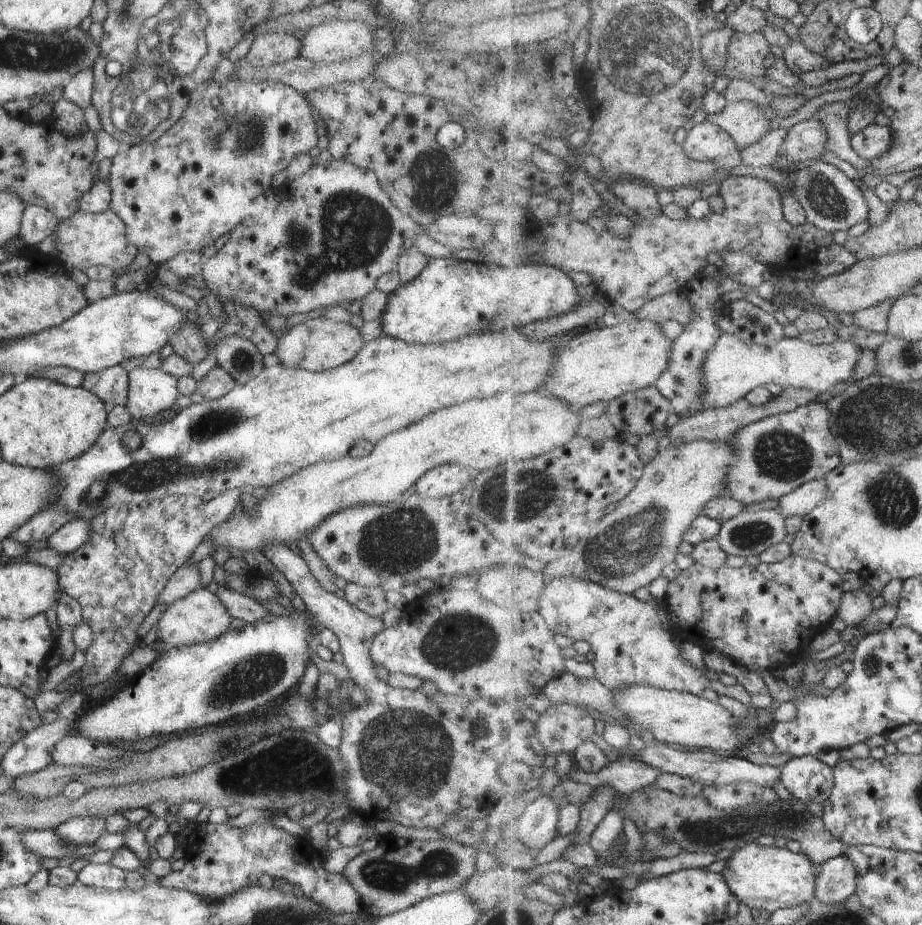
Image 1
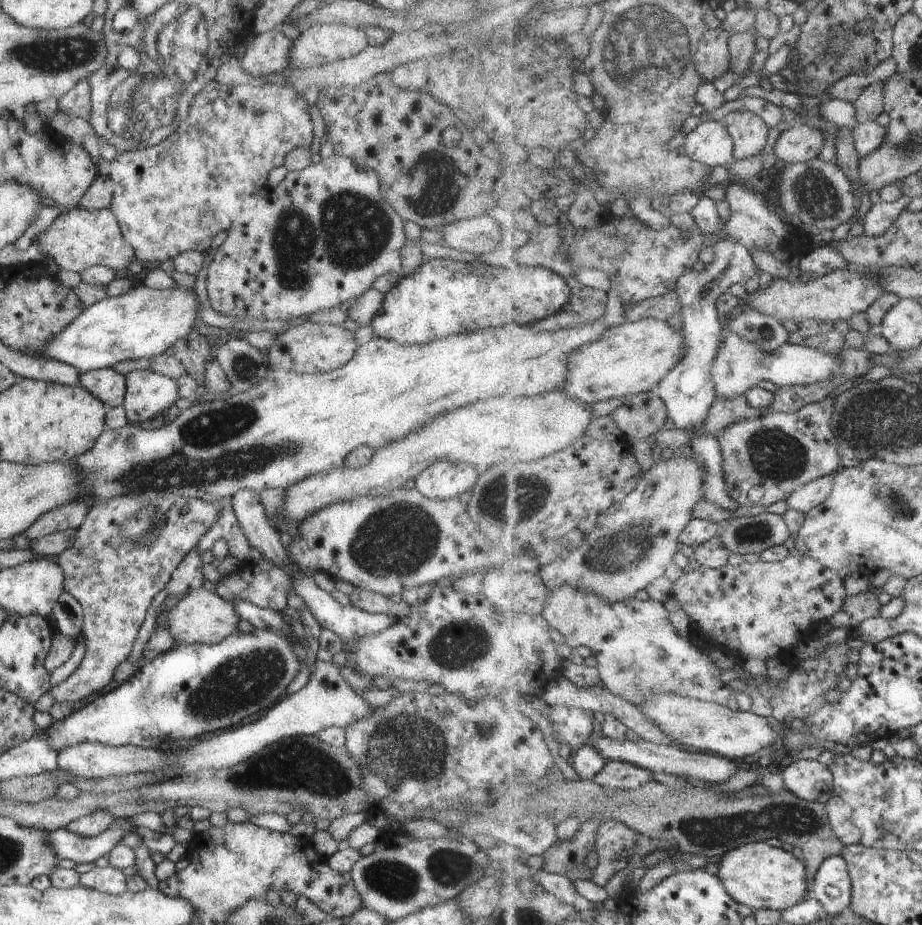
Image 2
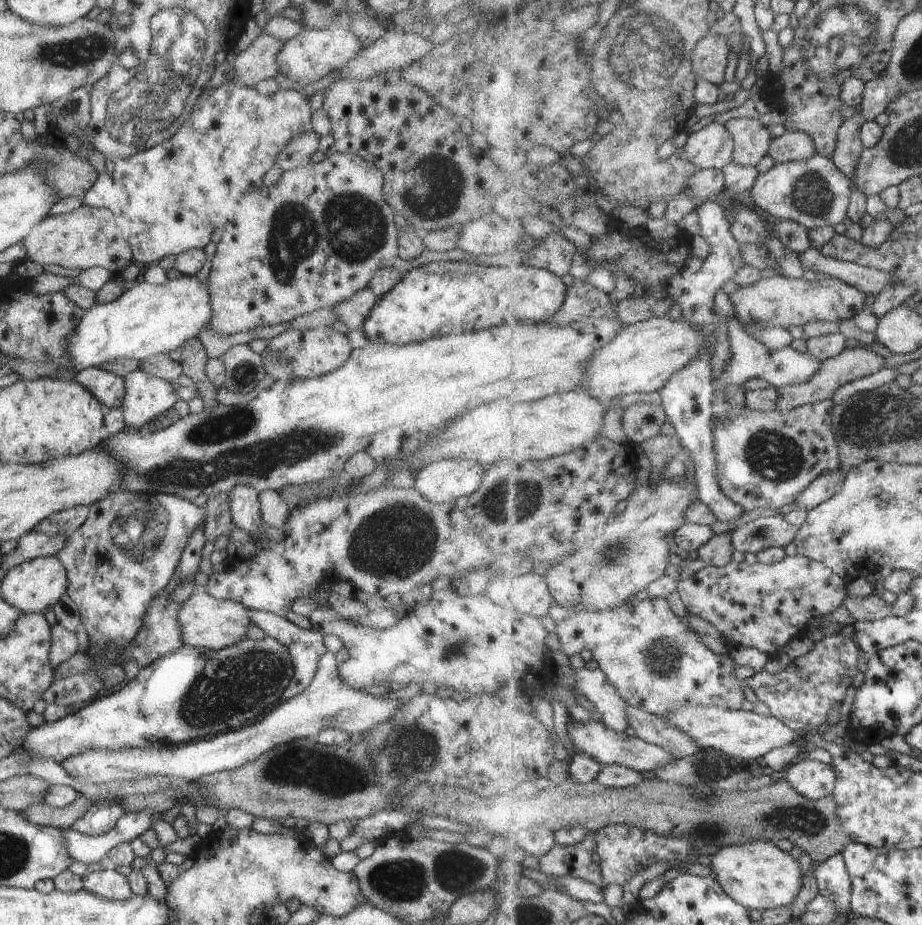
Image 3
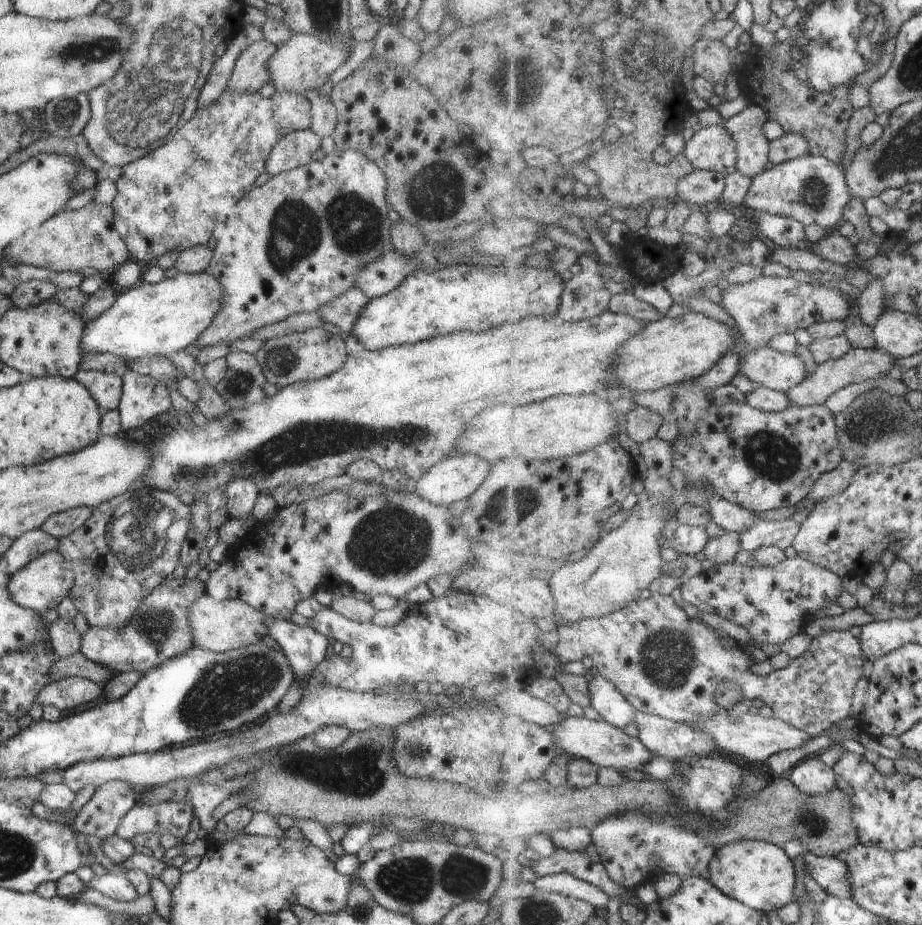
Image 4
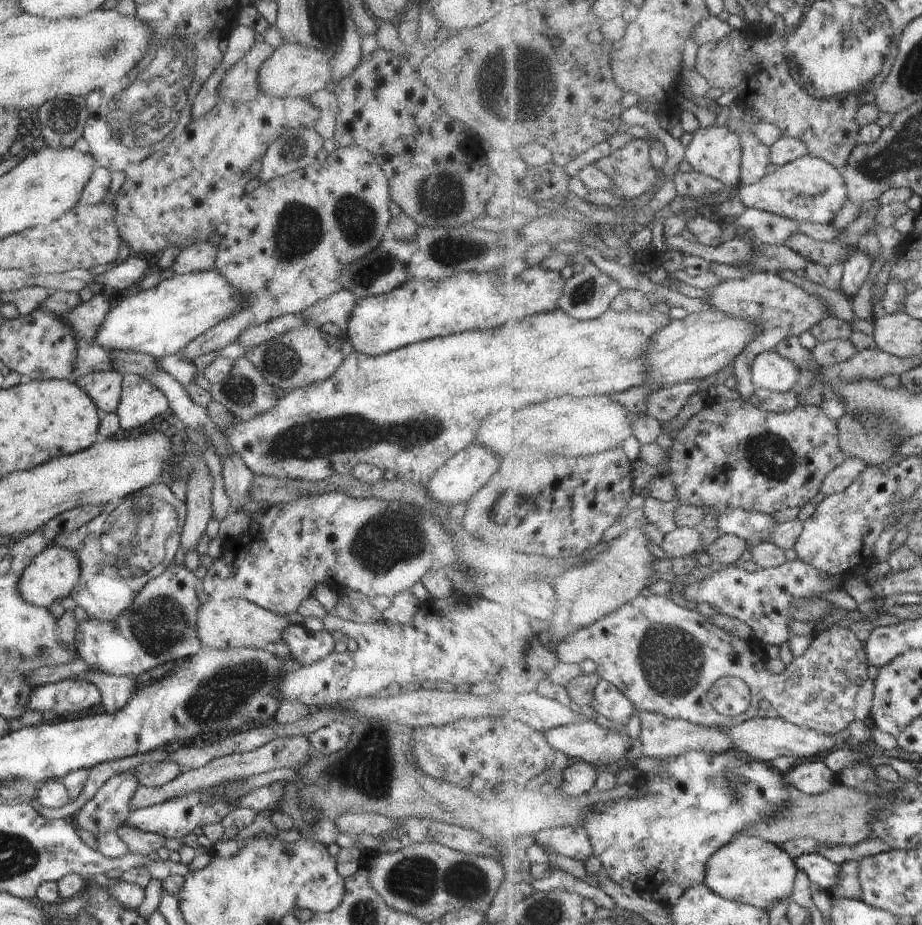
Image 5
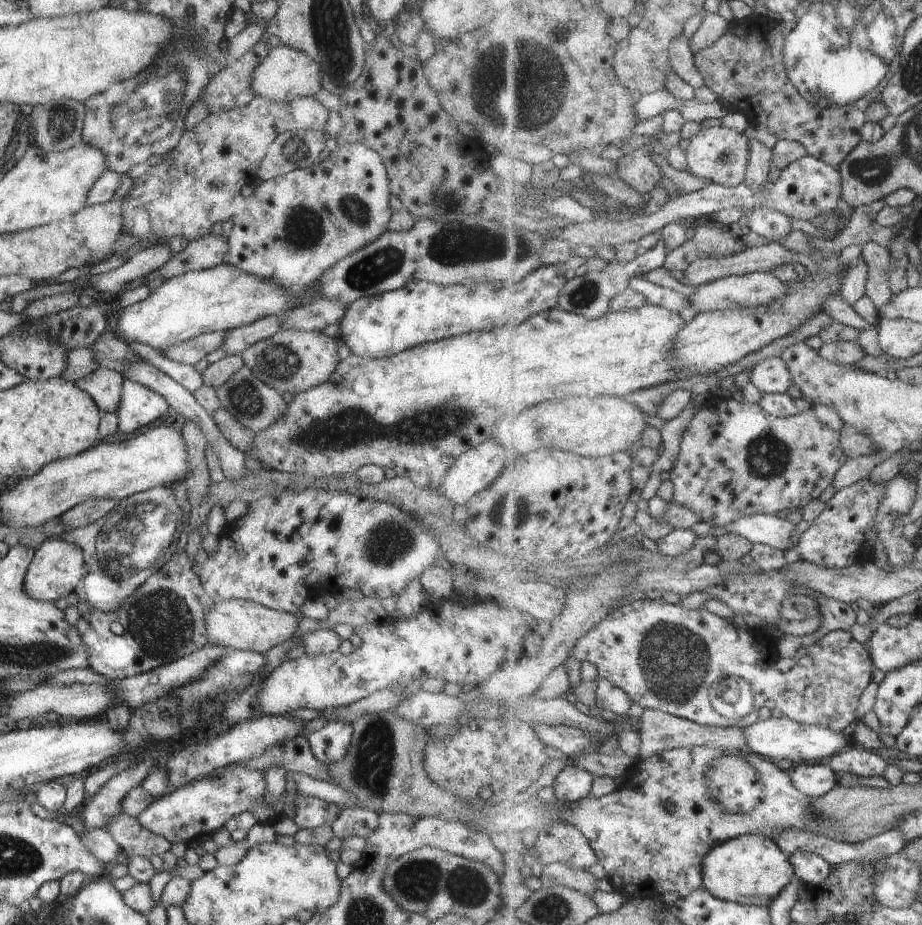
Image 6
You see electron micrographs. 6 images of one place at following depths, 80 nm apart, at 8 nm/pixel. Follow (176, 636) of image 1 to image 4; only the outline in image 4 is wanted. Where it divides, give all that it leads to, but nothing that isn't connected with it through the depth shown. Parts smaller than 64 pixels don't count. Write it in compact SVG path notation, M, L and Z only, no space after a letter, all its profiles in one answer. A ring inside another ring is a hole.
M205 594L201 595L198 599L195 599L195 602L193 602L188 610L188 625L192 636L192 646L209 649L216 653L236 649L237 647L244 647L245 645L252 645L253 643L261 643L260 638L268 635L267 620L268 616L266 614L249 606L242 600L221 599L218 601Z

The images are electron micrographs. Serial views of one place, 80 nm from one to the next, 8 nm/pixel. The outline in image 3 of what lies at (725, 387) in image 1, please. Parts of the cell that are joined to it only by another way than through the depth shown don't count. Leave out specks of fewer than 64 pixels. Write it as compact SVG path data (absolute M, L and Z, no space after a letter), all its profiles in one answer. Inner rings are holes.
M731 316L728 325L733 358L726 373L719 378L718 387L741 387L747 380L761 378L761 380L768 382L771 387L775 387L781 392L791 385L811 380L823 366L823 362L813 357L809 352L798 352L791 347L778 351L769 350L762 342L749 336L745 329L742 329L742 324L737 316Z

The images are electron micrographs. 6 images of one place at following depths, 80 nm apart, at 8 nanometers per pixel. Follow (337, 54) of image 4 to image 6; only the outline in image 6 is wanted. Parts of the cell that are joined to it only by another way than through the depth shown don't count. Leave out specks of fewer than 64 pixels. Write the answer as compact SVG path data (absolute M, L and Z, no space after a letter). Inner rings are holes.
M279 44L250 74L251 92L273 102L287 102L295 97L312 96L320 89L319 65L312 58L294 48Z

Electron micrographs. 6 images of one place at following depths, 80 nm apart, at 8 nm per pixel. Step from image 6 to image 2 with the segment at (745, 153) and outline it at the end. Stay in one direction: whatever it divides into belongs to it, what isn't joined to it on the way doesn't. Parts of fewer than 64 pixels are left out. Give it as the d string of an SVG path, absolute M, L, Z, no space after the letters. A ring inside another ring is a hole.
M720 121L700 122L683 142L686 155L711 167L725 167L736 160L734 138Z

